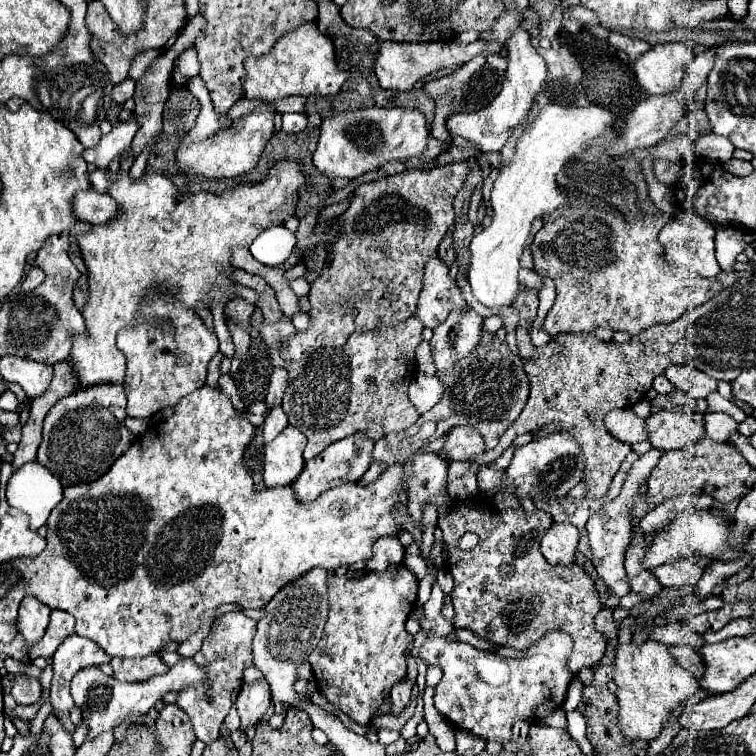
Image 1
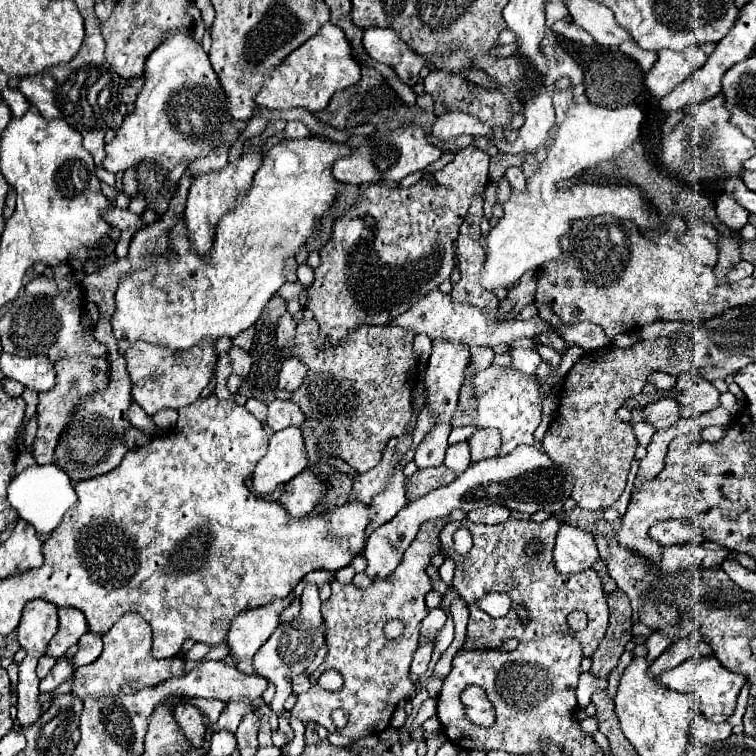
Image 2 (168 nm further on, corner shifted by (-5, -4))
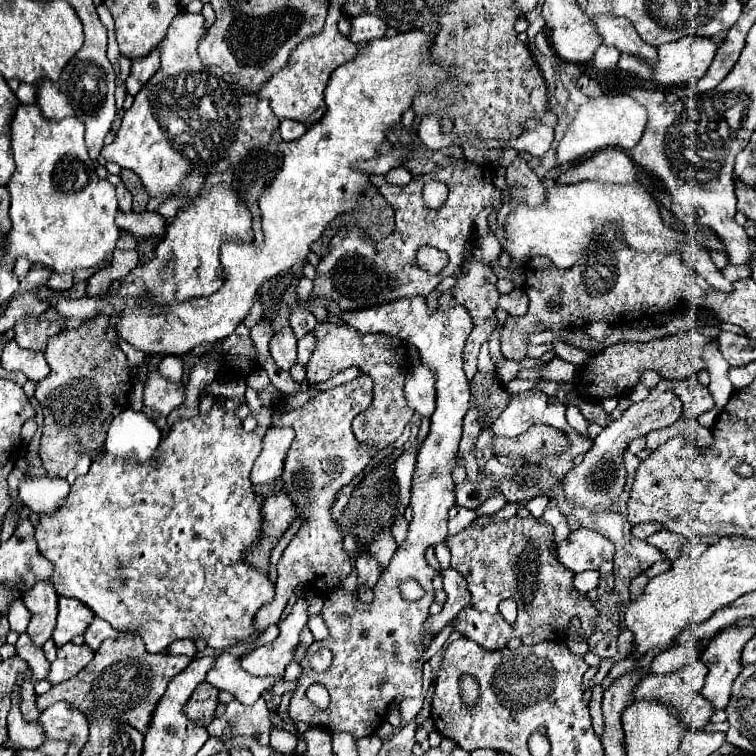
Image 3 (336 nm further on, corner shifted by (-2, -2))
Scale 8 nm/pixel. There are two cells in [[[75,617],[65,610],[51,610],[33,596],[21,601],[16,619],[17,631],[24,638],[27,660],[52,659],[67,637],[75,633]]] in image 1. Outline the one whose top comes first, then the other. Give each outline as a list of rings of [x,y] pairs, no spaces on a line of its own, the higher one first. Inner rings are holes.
[[[33,596],[21,601],[16,619],[17,631],[24,638],[24,650],[30,651],[43,638],[50,621],[51,609]]]
[[[51,610],[50,621],[46,632],[37,644],[34,644],[27,652],[27,660],[31,662],[35,658],[43,657],[52,659],[55,651],[67,637],[75,633],[75,617],[65,610]]]

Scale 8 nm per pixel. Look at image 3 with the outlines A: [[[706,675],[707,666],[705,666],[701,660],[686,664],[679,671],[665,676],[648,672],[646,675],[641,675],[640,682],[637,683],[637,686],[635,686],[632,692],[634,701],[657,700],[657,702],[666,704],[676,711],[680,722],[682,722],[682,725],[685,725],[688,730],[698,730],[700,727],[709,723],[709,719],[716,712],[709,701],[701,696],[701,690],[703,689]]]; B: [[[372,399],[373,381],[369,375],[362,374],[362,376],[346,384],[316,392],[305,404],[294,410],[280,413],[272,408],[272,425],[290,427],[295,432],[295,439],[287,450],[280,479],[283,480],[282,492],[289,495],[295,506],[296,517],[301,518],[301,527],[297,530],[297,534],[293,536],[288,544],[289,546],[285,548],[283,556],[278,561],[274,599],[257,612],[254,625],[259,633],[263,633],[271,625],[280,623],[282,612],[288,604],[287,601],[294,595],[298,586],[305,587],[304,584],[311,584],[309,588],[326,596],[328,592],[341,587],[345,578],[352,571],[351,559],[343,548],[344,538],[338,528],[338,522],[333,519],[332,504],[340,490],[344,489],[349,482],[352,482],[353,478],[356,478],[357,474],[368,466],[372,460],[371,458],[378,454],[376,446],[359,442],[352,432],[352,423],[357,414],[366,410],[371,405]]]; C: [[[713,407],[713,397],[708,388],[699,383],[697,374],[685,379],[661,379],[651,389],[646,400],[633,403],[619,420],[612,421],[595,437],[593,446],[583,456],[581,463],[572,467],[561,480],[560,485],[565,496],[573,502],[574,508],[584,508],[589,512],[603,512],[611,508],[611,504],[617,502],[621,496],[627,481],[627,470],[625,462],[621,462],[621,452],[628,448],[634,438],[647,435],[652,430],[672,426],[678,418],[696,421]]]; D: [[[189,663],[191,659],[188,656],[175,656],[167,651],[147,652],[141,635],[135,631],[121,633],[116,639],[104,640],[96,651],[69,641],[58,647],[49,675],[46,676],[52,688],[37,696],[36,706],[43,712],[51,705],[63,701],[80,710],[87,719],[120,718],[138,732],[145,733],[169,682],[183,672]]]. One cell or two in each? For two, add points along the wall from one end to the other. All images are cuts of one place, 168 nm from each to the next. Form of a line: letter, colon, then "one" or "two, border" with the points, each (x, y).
A: one
B: one
C: two, border (679, 379), (674, 384), (672, 390), (681, 401), (682, 416)
D: two, border (95, 651), (93, 657), (75, 675), (52, 684)

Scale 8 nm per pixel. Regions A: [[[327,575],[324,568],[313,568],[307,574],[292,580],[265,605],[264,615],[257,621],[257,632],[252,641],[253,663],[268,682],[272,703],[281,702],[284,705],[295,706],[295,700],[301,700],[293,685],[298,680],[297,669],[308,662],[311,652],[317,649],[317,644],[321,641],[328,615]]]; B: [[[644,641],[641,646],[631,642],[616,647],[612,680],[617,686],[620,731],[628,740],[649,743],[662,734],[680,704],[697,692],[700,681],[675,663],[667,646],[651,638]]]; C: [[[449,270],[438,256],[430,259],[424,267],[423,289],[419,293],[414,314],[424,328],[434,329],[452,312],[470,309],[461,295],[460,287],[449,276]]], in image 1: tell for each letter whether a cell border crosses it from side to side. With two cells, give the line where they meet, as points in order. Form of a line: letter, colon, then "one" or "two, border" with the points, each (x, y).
A: one
B: one
C: one

